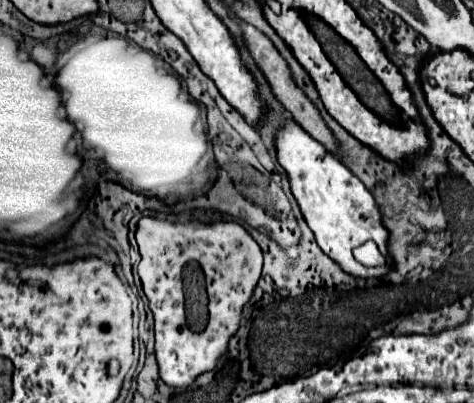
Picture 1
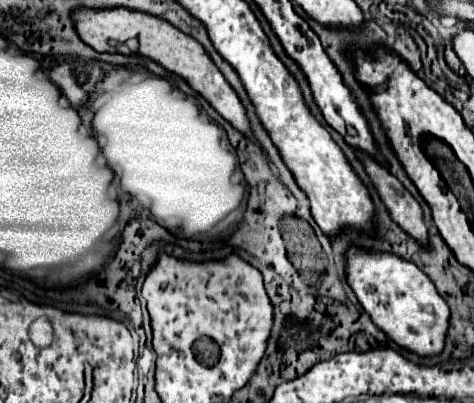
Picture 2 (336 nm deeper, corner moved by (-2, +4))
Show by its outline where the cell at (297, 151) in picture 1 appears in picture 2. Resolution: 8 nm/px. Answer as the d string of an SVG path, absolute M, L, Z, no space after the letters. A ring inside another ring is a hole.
M349 249L347 281L363 309L369 313L371 321L393 343L411 353L417 353L419 357L433 357L443 351L449 329L449 307L429 277L417 265L391 253L383 255Z

